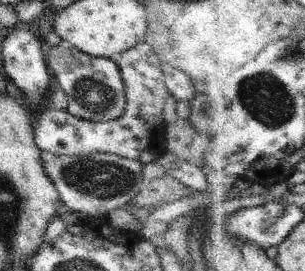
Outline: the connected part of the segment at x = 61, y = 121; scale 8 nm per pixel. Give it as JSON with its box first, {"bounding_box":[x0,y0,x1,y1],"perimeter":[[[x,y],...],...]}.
{"bounding_box":[33,41,168,164],"perimeter":[[[146,41],[122,52],[116,58],[126,87],[124,112],[116,120],[92,122],[78,118],[67,110],[42,108],[33,118],[34,142],[41,152],[58,155],[89,155],[92,153],[118,156],[148,164],[167,154],[166,123],[162,116],[168,90],[164,84],[160,58]]]}

